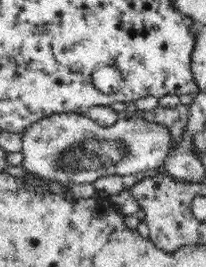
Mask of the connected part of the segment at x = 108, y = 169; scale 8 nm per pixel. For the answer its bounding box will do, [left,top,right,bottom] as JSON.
[19,114,172,194]

